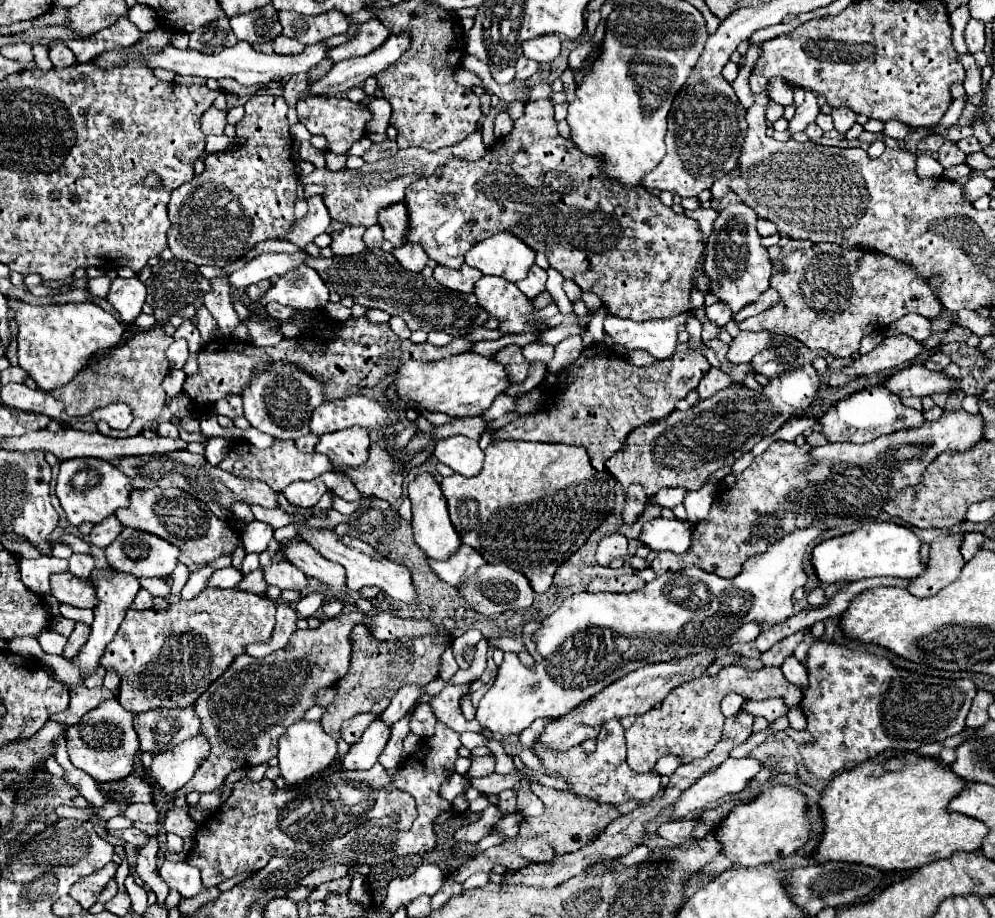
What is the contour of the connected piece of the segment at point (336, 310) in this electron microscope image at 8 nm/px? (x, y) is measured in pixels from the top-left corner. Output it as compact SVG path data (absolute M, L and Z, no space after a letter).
M328 303L328 305L324 307L324 313L326 313L330 319L334 319L334 321L344 321L344 319L350 317L350 309L344 307L344 305L340 305L340 303Z

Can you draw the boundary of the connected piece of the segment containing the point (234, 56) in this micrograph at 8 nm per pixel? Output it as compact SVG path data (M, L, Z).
M238 41L234 47L228 47L222 53L214 53L214 55L204 55L196 49L176 49L174 45L168 45L168 47L162 47L162 51L158 51L158 49L142 51L138 57L150 69L166 69L176 75L196 75L196 77L204 77L204 79L232 77L242 85L268 85L276 77L308 73L312 67L316 67L322 59L328 57L330 49L332 47L328 47L326 41L318 41L318 43L308 45L302 53L296 53L296 55L276 55L276 53L266 55L266 53L256 51L252 45Z

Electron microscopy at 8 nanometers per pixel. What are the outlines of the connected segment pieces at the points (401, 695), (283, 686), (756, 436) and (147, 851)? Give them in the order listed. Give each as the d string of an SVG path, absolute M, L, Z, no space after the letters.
M404 685L392 699L392 703L388 705L388 709L380 715L380 719L384 719L386 723L396 723L398 719L402 719L408 709L412 709L418 699L424 695L422 685Z
M352 611L352 613L340 613L336 619L326 619L318 629L306 629L306 631L298 629L298 631L294 631L290 643L284 649L274 651L272 655L268 655L264 659L238 655L234 659L234 663L194 703L196 713L202 719L202 729L200 731L212 743L212 755L200 765L200 771L196 771L196 775L180 791L174 793L174 797L182 795L182 793L190 793L190 791L212 793L212 791L222 787L222 783L226 781L230 771L262 765L262 763L268 762L270 758L275 757L278 753L278 739L288 729L288 725L292 725L294 721L300 721L304 717L304 713L312 705L316 705L318 691L332 687L334 683L338 683L348 673L350 659L352 659L350 631L358 623L372 623L373 632L377 639L382 641L402 637L402 635L418 637L418 635L430 635L430 633L438 633L440 639L446 639L448 645L452 641L452 637L446 631L434 627L432 621L428 621L428 619L402 619L402 617L396 617L392 613L376 613L372 619L368 619L368 615Z
M804 365L796 371L782 373L782 381L774 377L770 385L764 387L762 395L756 395L746 387L740 387L740 391L728 387L714 397L692 405L688 411L674 411L656 423L632 431L626 437L624 447L608 459L606 469L624 489L640 485L646 495L654 495L664 487L700 489L712 473L726 465L734 465L734 461L752 451L762 437L772 435L790 419L792 409L806 409L812 405L818 385L820 379L814 367Z
M146 843L140 853L138 853L138 865L136 865L136 875L142 879L144 885L148 885L158 901L166 901L166 895L168 895L168 885L166 881L160 877L158 873L158 849L156 849L156 843Z

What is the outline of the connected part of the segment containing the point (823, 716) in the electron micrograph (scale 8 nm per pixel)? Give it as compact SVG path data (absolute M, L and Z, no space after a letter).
M816 641L806 655L804 667L808 671L808 689L800 701L800 709L806 715L806 731L814 737L812 743L798 745L806 769L822 779L830 781L846 763L862 763L874 759L886 749L916 751L928 743L944 741L960 733L966 725L966 715L972 705L972 699L978 693L978 685L970 679L942 679L922 673L912 673L908 669L894 667L886 657L880 657L870 651L858 651L856 647L846 647L834 641Z

